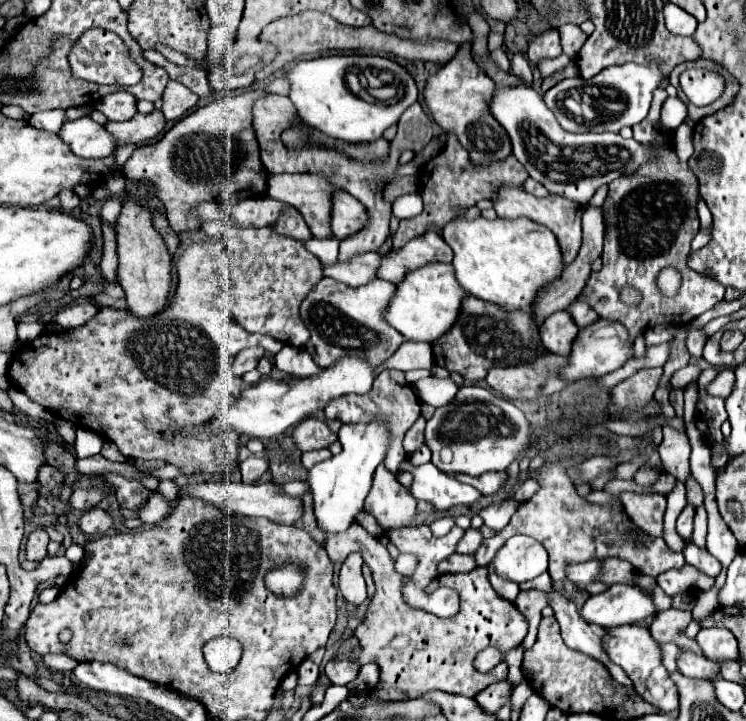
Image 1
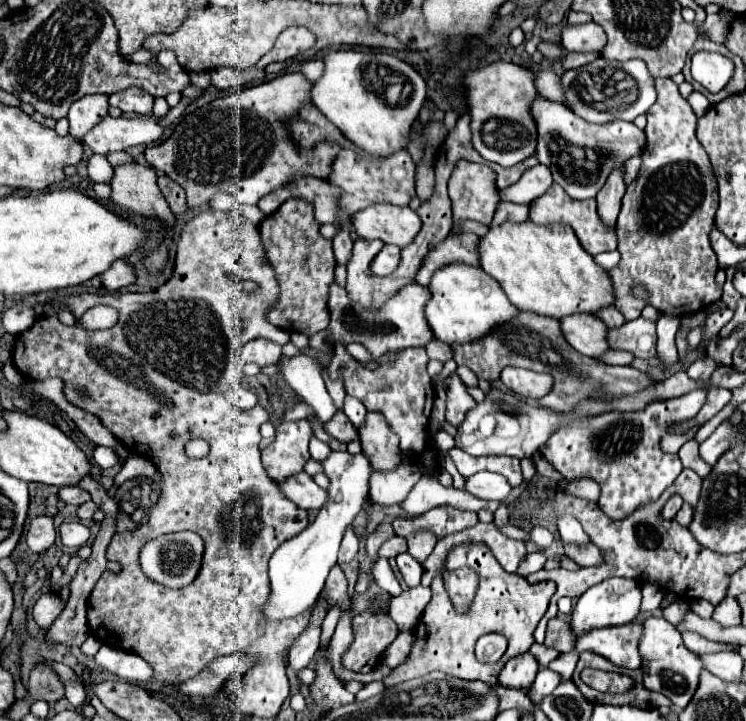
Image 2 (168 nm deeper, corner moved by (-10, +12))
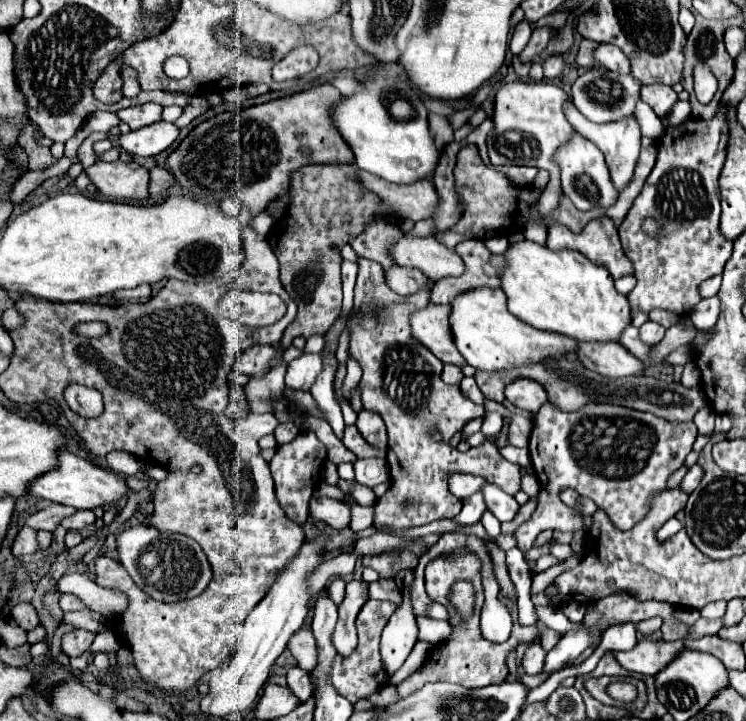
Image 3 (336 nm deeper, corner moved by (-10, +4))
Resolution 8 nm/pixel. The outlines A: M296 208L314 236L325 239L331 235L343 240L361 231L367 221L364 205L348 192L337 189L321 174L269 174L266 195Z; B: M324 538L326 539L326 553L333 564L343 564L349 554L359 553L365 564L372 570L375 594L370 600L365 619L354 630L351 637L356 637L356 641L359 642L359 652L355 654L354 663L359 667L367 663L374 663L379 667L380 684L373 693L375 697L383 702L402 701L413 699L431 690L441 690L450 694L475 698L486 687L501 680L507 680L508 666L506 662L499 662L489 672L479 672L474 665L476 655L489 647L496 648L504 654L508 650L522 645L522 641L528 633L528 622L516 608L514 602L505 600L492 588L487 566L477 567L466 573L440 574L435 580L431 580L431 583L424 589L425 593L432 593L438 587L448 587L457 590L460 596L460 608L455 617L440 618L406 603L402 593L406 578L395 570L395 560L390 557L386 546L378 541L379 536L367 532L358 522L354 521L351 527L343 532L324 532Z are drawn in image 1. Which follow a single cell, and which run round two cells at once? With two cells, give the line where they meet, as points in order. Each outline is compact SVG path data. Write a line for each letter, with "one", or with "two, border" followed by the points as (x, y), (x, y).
A: two, border (337, 190), (331, 195), (330, 199), (329, 227), (333, 234)
B: one

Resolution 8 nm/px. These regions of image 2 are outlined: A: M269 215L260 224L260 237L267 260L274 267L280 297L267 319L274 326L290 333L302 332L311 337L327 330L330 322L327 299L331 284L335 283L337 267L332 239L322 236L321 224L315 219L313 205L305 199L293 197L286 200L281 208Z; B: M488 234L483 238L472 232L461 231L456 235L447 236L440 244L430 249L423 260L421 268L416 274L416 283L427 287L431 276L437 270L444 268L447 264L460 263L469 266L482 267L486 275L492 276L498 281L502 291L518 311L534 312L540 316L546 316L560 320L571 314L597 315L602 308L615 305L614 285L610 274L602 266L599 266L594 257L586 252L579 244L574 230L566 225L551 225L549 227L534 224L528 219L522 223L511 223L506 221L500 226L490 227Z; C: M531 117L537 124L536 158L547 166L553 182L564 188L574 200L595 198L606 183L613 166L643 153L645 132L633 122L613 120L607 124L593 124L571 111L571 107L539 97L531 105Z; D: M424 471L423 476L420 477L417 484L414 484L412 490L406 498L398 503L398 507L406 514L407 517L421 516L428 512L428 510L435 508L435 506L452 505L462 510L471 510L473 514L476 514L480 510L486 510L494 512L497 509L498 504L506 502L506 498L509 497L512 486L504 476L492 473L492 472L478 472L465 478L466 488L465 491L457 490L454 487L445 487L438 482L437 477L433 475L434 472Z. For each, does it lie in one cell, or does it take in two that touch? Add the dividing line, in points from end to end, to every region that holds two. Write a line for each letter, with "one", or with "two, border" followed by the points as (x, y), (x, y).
A: one
B: two, border (480, 238), (477, 245), (479, 266)
C: one
D: two, border (465, 491), (479, 498), (495, 500), (498, 503)

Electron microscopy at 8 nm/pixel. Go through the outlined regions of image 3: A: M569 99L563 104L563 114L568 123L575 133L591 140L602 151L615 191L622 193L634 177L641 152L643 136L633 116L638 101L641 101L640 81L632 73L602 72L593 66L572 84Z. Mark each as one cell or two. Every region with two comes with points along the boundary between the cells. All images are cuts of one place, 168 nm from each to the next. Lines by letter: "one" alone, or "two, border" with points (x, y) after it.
A: two, border (569, 100), (587, 119), (594, 122), (613, 122), (632, 116)

